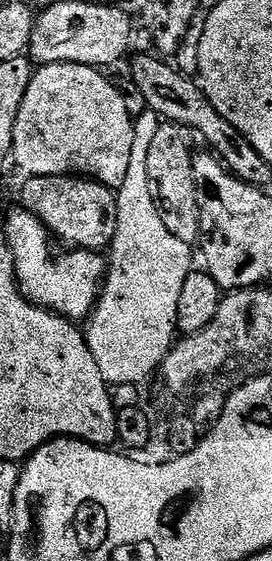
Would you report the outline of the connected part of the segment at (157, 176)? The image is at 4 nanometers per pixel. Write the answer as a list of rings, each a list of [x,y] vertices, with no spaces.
[[[162,123],[158,127],[146,155],[146,175],[150,179],[150,199],[154,199],[158,215],[162,215],[162,223],[166,223],[166,231],[170,231],[174,239],[182,239],[182,243],[195,246],[200,240],[200,216],[192,174],[194,153],[188,150],[184,135],[185,130],[177,124]]]

